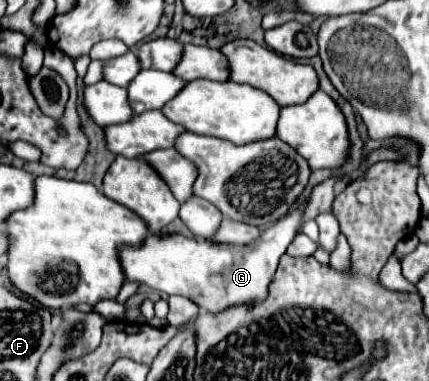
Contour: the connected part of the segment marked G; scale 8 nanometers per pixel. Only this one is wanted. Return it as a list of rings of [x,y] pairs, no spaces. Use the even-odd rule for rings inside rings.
[[[306,198],[282,220],[262,230],[258,240],[250,244],[214,244],[200,238],[172,234],[166,238],[148,236],[138,246],[122,246],[118,248],[118,258],[124,268],[124,278],[126,282],[144,284],[166,296],[186,296],[208,312],[220,312],[242,302],[264,300],[280,256],[300,232],[302,212],[308,202],[310,198]]]

